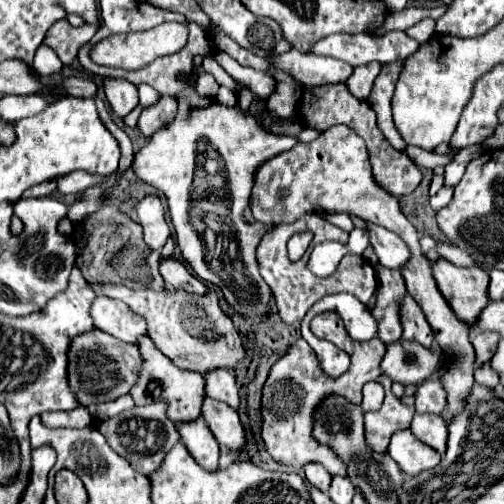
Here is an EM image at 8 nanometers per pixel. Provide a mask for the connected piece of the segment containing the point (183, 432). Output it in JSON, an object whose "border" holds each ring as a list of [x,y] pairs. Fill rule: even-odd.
{"border":[[[203,417],[199,421],[187,423],[187,425],[177,425],[179,435],[183,439],[183,443],[187,445],[187,449],[191,451],[193,459],[209,471],[217,471],[219,469],[219,445],[215,441],[215,437],[211,435],[211,431],[207,429],[207,423],[203,421]]]}

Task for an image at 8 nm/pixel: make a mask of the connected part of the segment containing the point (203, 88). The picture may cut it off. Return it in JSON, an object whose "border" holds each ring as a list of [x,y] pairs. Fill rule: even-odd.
{"border":[[[201,73],[199,75],[199,81],[197,81],[197,89],[199,93],[205,93],[207,97],[215,97],[217,95],[217,89],[219,89],[219,83],[215,81],[215,77],[211,73]]]}

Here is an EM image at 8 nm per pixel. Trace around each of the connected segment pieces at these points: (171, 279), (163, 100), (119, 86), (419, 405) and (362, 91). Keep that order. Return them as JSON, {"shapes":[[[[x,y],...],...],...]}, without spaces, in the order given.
{"shapes":[[[[163,259],[161,261],[161,275],[165,279],[165,283],[171,289],[181,289],[187,293],[197,293],[197,295],[205,295],[207,287],[203,281],[199,281],[181,261],[177,259]]],[[[159,95],[159,101],[151,107],[145,107],[139,119],[139,131],[145,137],[151,137],[151,133],[155,133],[155,129],[161,129],[163,125],[167,125],[167,121],[171,121],[171,117],[175,117],[175,97],[169,95]]],[[[105,77],[105,81],[103,81],[103,91],[105,91],[105,95],[107,95],[107,101],[109,101],[111,109],[113,109],[119,117],[125,117],[131,109],[135,109],[135,105],[139,105],[137,87],[135,87],[133,83],[129,83],[127,79]]],[[[425,381],[415,395],[415,409],[417,413],[433,413],[441,415],[447,407],[447,393],[443,383],[439,381]]],[[[373,61],[373,63],[367,63],[367,65],[361,65],[361,67],[355,67],[353,75],[345,81],[349,93],[353,93],[355,97],[367,101],[379,69],[381,69],[381,65],[375,63],[375,61]]]]}

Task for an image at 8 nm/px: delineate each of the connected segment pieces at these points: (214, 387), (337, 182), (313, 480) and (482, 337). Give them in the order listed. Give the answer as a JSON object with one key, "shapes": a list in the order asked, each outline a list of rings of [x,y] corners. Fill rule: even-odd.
{"shapes":[[[[211,371],[205,375],[205,385],[207,385],[207,395],[215,401],[223,401],[231,405],[233,409],[239,409],[239,387],[235,383],[235,375],[231,371]]],[[[335,125],[311,143],[295,145],[277,157],[265,161],[255,171],[255,185],[251,193],[253,217],[263,225],[281,225],[301,219],[305,213],[347,213],[361,221],[381,225],[399,233],[419,253],[419,235],[415,227],[399,211],[397,199],[381,189],[371,175],[371,163],[365,143],[353,129]],[[365,171],[365,175],[363,175]]],[[[305,465],[303,469],[305,469],[307,481],[309,481],[313,487],[317,487],[317,489],[321,489],[321,491],[327,491],[327,489],[331,487],[333,475],[327,473],[327,469],[323,469],[323,465]]],[[[473,331],[471,333],[471,343],[475,347],[475,359],[479,365],[491,361],[495,349],[497,349],[497,341],[499,341],[499,333],[493,331]]]]}

